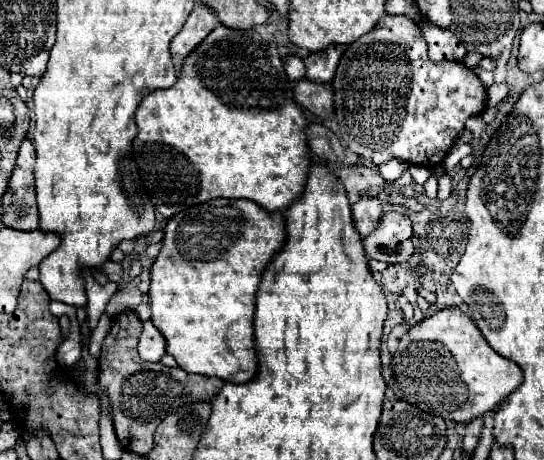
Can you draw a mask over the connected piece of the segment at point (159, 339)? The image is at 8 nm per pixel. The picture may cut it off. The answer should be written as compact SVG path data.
M148 319L144 321L144 331L140 335L138 353L144 361L160 361L166 353L166 339L164 335L154 327L154 323Z

